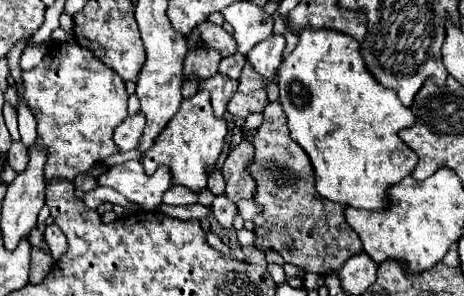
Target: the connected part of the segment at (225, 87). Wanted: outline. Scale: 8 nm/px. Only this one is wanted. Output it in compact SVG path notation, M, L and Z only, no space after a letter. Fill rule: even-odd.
M217 74L217 76L211 76L211 78L203 80L203 82L199 82L199 88L211 92L211 106L215 110L215 116L221 118L225 114L227 102L235 94L237 80L231 80L227 76L223 76L223 74Z

